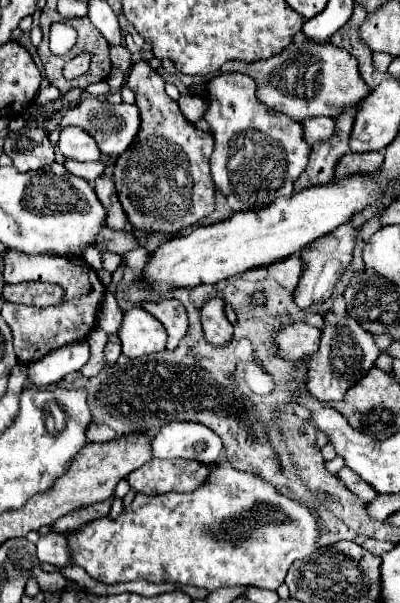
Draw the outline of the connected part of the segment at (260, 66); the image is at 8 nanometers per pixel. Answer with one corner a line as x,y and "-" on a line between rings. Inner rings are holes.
312,40
304,44
292,42
288,48
284,48
280,54
274,54
268,60
260,60
250,66
242,64
240,72
252,76
252,80
256,82
258,102
294,118
296,122
314,116
332,118
336,110
358,104
370,92
370,88
364,84
364,80
358,74
356,58
348,50
338,48
330,42
324,44

